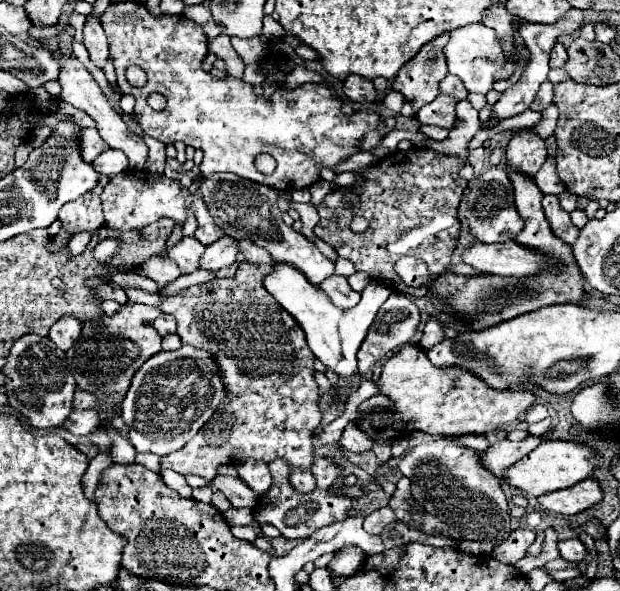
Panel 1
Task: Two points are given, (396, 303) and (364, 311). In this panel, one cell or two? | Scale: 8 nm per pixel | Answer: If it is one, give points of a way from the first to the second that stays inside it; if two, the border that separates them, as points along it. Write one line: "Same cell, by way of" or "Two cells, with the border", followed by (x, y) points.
Two cells, with the border (359, 374), (357, 352), (363, 340), (367, 337), (367, 332), (379, 308), (396, 291)

